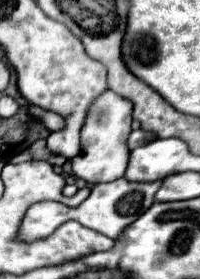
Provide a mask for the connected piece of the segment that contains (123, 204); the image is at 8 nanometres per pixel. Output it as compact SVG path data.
M119 178L107 184L95 184L91 188L89 198L83 200L81 206L69 208L69 220L77 220L83 226L93 228L115 240L129 224L135 222L137 216L141 216L155 202L155 192L159 190L159 186L161 186L161 180L145 184L145 182L129 182L127 178Z

